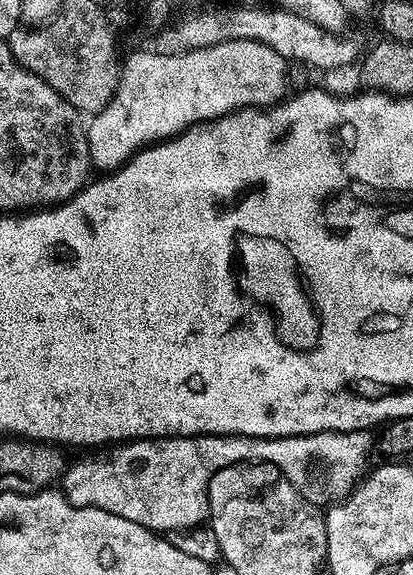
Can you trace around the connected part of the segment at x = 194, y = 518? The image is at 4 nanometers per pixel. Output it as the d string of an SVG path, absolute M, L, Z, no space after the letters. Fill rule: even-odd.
M354 429L353 431L321 431L320 433L301 433L299 435L287 436L243 436L240 433L204 433L202 435L176 435L173 437L156 437L154 439L135 439L130 443L120 444L112 451L108 457L91 457L88 461L79 461L76 465L68 464L64 468L61 478L61 492L66 497L67 502L77 507L89 507L90 509L100 509L101 511L109 511L113 515L121 515L125 519L129 519L145 527L146 529L155 530L156 534L167 535L172 531L188 531L196 526L202 526L208 520L209 514L212 512L210 507L209 491L210 480L213 479L215 472L221 471L226 465L233 465L239 462L267 462L275 464L281 471L291 469L289 480L292 489L300 493L310 505L318 505L320 507L330 507L337 501L345 501L350 497L351 492L355 490L356 485L363 480L368 472L367 460L371 457L371 436L372 434L365 429Z

